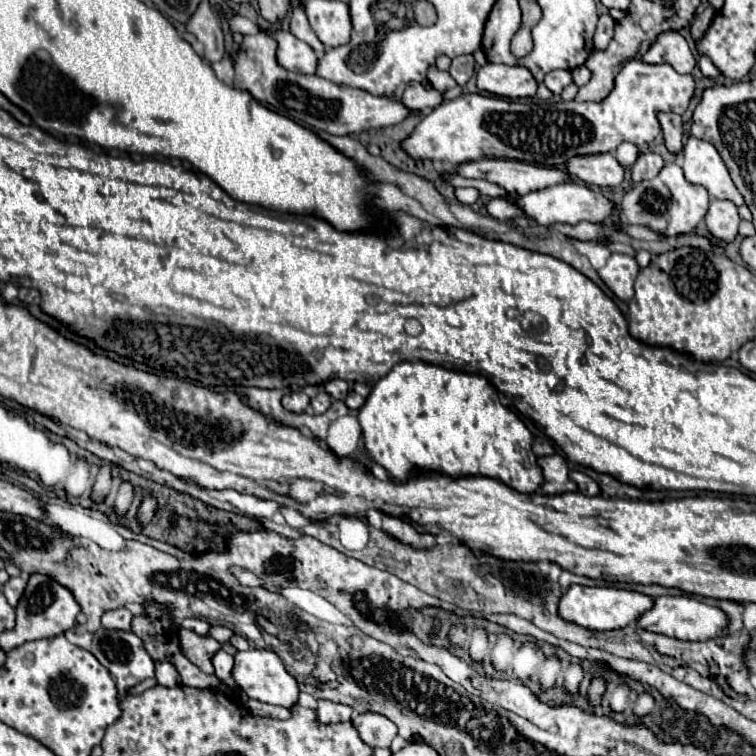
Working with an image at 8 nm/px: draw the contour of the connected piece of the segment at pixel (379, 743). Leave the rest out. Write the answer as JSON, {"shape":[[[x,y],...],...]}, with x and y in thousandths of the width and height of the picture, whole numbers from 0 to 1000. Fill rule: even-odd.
{"shape":[[[480,943],[472,951],[467,951],[467,959],[472,962],[478,978],[493,991],[496,988],[515,991],[520,975],[525,972],[525,959],[499,943]]]}

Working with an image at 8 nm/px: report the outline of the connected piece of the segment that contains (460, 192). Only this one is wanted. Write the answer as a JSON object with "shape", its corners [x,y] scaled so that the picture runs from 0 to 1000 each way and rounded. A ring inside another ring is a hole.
{"shape":[[[602,250],[602,263],[612,271],[626,271],[634,261],[631,250]]]}

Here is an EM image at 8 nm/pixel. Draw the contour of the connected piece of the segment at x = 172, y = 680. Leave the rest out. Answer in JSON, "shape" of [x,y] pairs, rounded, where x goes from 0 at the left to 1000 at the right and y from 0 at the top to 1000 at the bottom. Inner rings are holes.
{"shape":[[[210,874],[208,877],[205,896],[208,896],[208,903],[210,906],[218,906],[218,909],[229,909],[229,906],[237,906],[239,903],[239,896],[234,896],[231,880],[224,877],[224,874]]]}

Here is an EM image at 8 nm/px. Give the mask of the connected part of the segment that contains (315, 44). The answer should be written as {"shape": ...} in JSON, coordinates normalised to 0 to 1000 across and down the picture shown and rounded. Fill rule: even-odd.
{"shape":[[[388,9],[388,15],[385,15],[385,44],[393,52],[398,52],[406,60],[411,60],[422,78],[430,73],[430,60],[425,60],[425,54],[419,52],[419,46],[414,44],[414,38],[411,38],[411,33],[406,28],[406,20],[396,9]]]}

